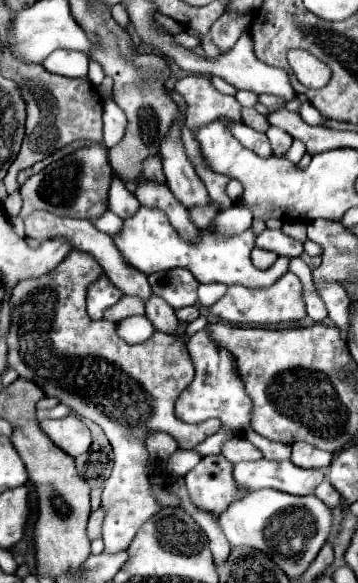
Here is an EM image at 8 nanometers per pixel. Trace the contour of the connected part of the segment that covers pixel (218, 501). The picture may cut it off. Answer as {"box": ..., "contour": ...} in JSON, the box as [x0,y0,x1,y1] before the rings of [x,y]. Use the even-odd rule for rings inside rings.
{"box":[184,456,244,516],"contour":[[[204,456],[184,480],[192,502],[214,516],[220,516],[226,506],[244,494],[232,478],[232,464],[222,456]]]}

